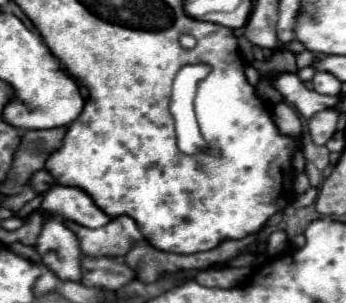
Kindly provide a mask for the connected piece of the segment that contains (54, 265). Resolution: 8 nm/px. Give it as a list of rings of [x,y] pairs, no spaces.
[[[48,218],[44,222],[36,250],[46,268],[58,278],[80,282],[80,242],[76,242],[76,236],[62,220]]]

